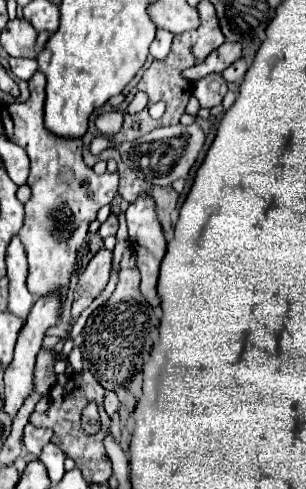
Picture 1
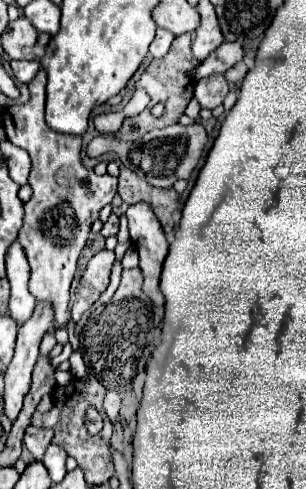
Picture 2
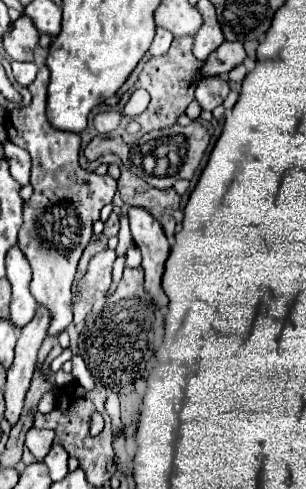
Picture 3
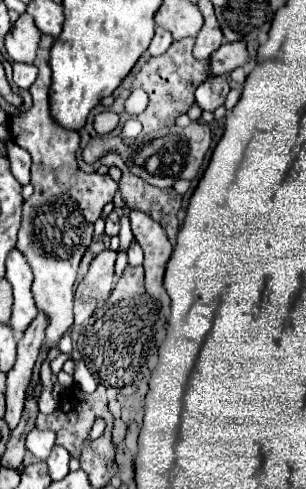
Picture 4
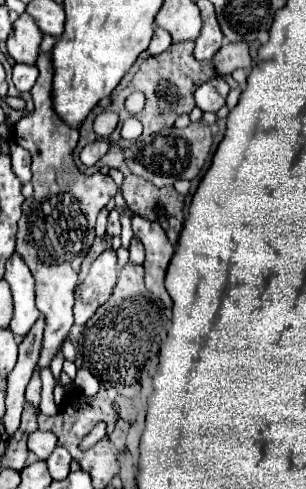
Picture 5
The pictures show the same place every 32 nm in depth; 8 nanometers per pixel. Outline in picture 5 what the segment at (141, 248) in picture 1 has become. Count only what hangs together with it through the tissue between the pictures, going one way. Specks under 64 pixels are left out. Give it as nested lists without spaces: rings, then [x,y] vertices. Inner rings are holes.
[[[134,216],[132,218],[132,228],[134,228],[134,234],[142,240],[142,244],[146,248],[146,260],[144,260],[146,288],[154,296],[160,296],[166,310],[170,312],[172,310],[172,298],[164,288],[164,276],[166,276],[168,264],[172,260],[174,248],[168,242],[166,232],[156,222],[148,222],[140,216]]]

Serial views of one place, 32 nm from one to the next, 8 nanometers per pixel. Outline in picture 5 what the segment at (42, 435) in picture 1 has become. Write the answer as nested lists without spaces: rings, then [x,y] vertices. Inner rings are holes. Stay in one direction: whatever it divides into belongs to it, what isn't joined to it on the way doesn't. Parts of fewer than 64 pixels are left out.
[[[36,430],[30,434],[28,438],[28,448],[30,452],[34,452],[38,458],[46,460],[52,450],[56,448],[56,436],[52,432],[42,432],[42,430]]]

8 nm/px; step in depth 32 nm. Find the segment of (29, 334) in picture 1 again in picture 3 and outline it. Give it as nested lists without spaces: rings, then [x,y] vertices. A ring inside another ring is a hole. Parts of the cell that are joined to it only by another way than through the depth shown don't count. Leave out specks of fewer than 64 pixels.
[[[38,308],[36,316],[20,330],[20,338],[16,344],[16,358],[6,376],[6,414],[4,418],[14,426],[20,418],[24,396],[30,388],[30,380],[36,368],[38,348],[46,338],[48,330],[48,312]]]

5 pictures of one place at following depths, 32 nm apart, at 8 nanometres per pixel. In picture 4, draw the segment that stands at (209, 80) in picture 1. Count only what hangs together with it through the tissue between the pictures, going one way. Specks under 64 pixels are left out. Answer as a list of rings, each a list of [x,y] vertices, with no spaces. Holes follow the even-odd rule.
[[[210,76],[204,84],[198,86],[196,90],[196,104],[202,108],[202,110],[208,110],[208,112],[214,112],[218,106],[224,104],[226,96],[228,96],[228,82],[224,76]]]

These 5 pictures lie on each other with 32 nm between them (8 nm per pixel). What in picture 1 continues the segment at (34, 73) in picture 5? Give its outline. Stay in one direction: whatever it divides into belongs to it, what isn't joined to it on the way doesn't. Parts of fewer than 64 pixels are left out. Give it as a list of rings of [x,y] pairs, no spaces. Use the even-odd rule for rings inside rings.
[[[8,58],[8,62],[10,62],[10,68],[12,68],[14,76],[20,78],[20,80],[24,80],[24,82],[28,82],[34,76],[34,72],[38,70],[38,62],[36,60],[28,60],[28,58]]]

